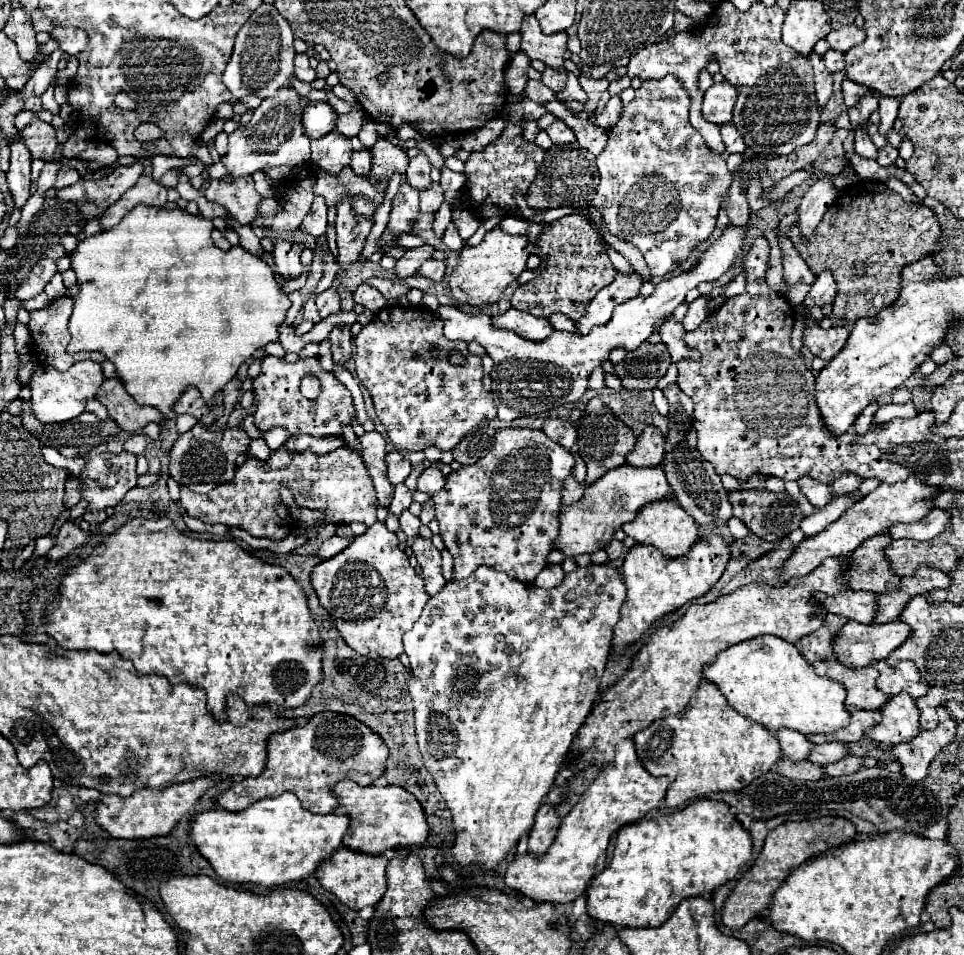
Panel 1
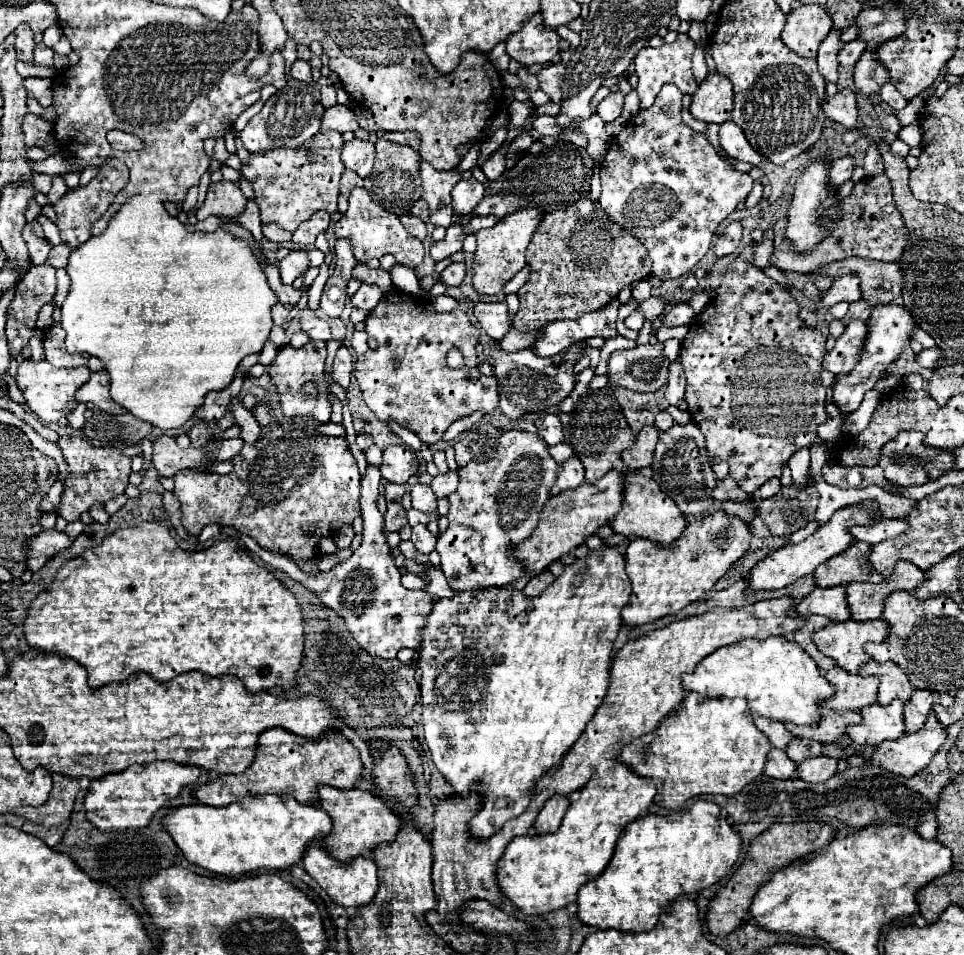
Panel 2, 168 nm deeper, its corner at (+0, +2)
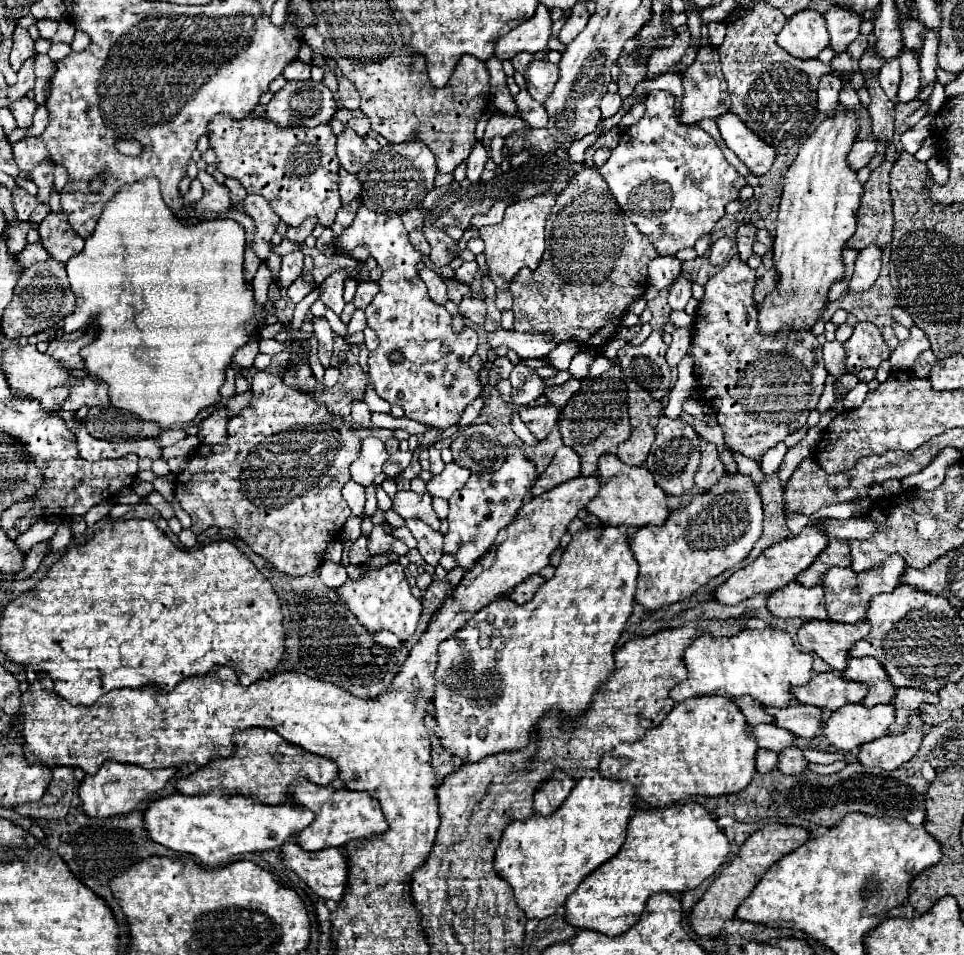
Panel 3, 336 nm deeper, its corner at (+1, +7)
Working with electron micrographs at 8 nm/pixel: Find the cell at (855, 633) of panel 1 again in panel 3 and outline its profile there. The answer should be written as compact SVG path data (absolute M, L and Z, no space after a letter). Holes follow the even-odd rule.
M807 621L799 629L797 639L807 651L815 651L835 671L845 671L849 649L865 635L869 635L867 621L859 621L855 625L837 621Z

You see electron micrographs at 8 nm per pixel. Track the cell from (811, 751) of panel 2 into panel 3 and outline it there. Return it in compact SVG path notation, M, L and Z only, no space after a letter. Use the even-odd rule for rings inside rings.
M757 725L749 727L751 735L757 739L759 747L771 749L771 751L785 751L785 747L793 747L797 737L791 731L783 731L777 725Z

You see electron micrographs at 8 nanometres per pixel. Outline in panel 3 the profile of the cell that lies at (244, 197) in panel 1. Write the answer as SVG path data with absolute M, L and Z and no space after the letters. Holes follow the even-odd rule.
M199 171L197 179L203 185L203 197L201 201L197 201L195 211L203 213L203 211L213 211L213 213L225 213L231 209L231 199L229 199L229 189L221 183L215 181L213 175L209 175L207 171Z

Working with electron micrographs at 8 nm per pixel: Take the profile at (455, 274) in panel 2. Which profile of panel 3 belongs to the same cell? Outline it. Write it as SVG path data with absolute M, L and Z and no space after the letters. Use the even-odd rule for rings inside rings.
M477 261L463 263L463 265L455 271L453 281L457 281L457 283L471 283L473 277L475 277L475 273L477 273Z

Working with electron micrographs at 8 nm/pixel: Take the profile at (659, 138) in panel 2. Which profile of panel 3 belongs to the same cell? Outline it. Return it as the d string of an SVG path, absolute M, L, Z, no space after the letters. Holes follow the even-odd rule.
M653 91L647 95L647 111L639 123L629 127L629 136L622 134L617 149L613 149L613 157L607 159L607 163L599 169L603 179L609 185L609 191L613 193L615 201L623 209L629 219L633 219L635 227L649 237L649 241L655 245L659 255L671 255L675 257L681 249L695 247L695 243L701 239L701 235L709 235L715 227L715 223L725 215L725 205L739 197L741 189L747 185L745 177L741 177L733 165L723 157L719 145L711 135L707 135L701 127L695 125L681 125L673 113L675 95L669 91ZM653 183L661 183L665 191L669 191L669 207L665 211L657 211L657 215L641 215L637 207L633 207L633 199L637 199L637 191L641 187L653 187Z

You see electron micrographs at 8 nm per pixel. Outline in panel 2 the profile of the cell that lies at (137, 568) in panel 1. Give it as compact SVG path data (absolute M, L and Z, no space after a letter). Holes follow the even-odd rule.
M140 522L132 528L120 528L120 530L112 532L110 536L104 538L104 542L100 546L88 548L78 558L68 560L56 572L54 582L50 582L46 586L46 590L40 592L32 600L28 614L24 618L24 636L30 644L30 648L36 648L38 652L48 652L48 654L58 652L60 656L78 660L78 664L84 666L88 672L90 688L102 688L112 682L124 682L134 672L146 672L152 678L166 682L182 672L198 670L208 676L222 676L222 674L240 676L240 680L244 682L248 692L260 692L260 690L270 690L274 686L282 686L284 690L294 686L294 676L298 672L298 664L302 660L302 648L304 648L304 620L302 620L302 612L296 602L296 596L286 586L282 586L272 576L272 572L260 568L233 539L215 541L211 546L202 550L186 552L186 550L180 550L180 546L174 542L174 538L170 536L170 532L164 524Z

